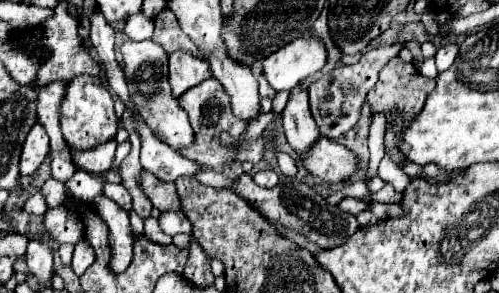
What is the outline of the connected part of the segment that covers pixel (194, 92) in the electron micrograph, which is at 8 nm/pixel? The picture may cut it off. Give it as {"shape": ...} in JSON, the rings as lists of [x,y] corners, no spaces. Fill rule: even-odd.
{"shape":[[[210,77],[206,81],[202,81],[194,89],[188,89],[186,93],[182,93],[182,97],[178,101],[180,101],[180,107],[188,113],[190,125],[192,125],[194,135],[196,135],[194,145],[190,149],[186,149],[184,155],[190,159],[196,159],[198,163],[202,163],[206,167],[232,165],[240,145],[224,145],[220,141],[220,135],[228,133],[232,139],[238,141],[246,133],[248,125],[244,121],[238,121],[238,117],[234,117],[234,113],[230,109],[230,97],[226,97],[226,91],[222,89],[222,85],[218,85],[218,79]]]}

